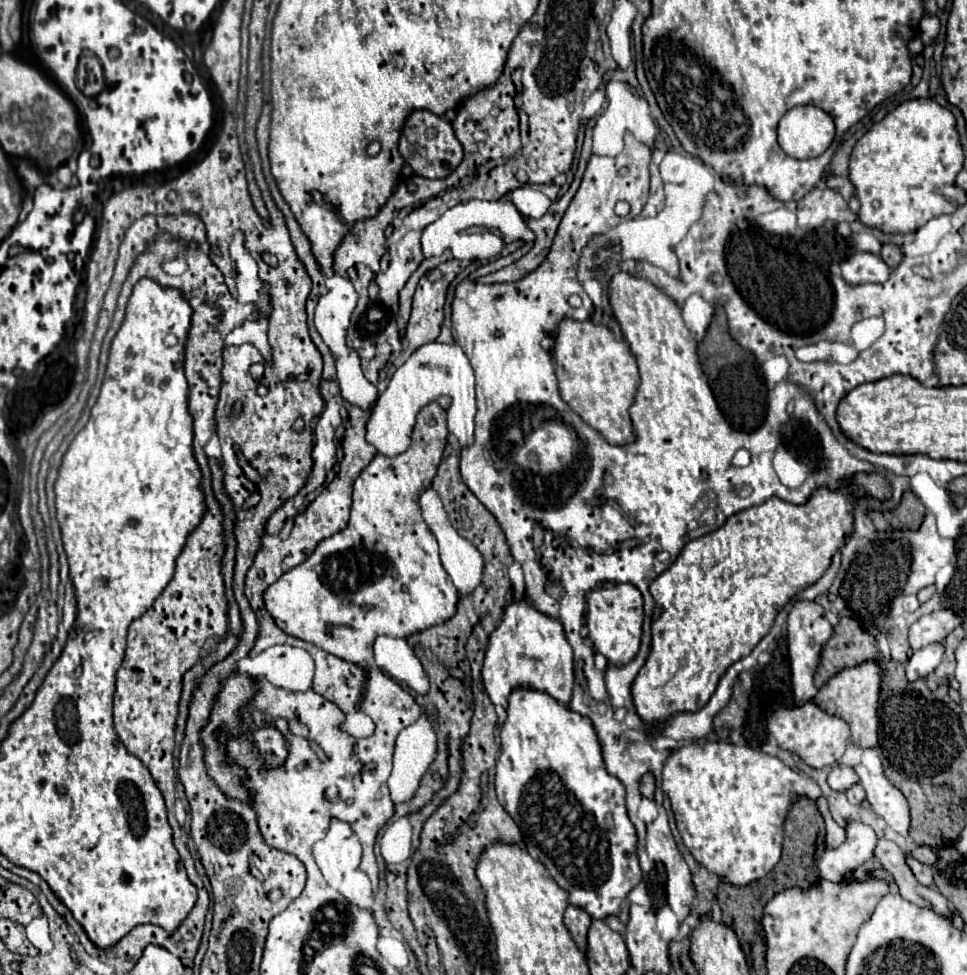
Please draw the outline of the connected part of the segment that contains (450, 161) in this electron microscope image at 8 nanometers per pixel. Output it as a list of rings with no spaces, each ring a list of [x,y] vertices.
[[[413,111],[401,131],[399,153],[411,169],[425,179],[443,179],[451,175],[457,165],[463,161],[463,147],[457,141],[453,127],[449,121],[437,117],[431,111]]]

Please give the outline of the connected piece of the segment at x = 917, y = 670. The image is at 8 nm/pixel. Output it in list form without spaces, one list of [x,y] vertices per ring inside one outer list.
[[[931,643],[923,649],[917,649],[907,663],[907,679],[915,681],[933,673],[933,669],[941,663],[943,653],[945,653],[945,647],[941,643]]]

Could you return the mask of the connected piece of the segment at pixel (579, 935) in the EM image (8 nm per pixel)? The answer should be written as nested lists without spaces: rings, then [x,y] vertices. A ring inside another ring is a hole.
[[[569,905],[565,911],[565,925],[581,953],[587,953],[587,931],[591,925],[591,917],[583,909]]]

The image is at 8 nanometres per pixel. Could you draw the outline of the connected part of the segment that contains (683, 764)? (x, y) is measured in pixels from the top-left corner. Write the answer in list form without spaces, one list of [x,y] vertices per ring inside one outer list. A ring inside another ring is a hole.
[[[705,741],[703,745],[695,742],[675,749],[663,765],[663,791],[671,799],[677,829],[695,861],[735,887],[765,877],[777,865],[783,845],[783,821],[791,803],[801,795],[807,795],[809,799],[821,797],[821,789],[813,779],[799,775],[781,759],[726,741]]]

